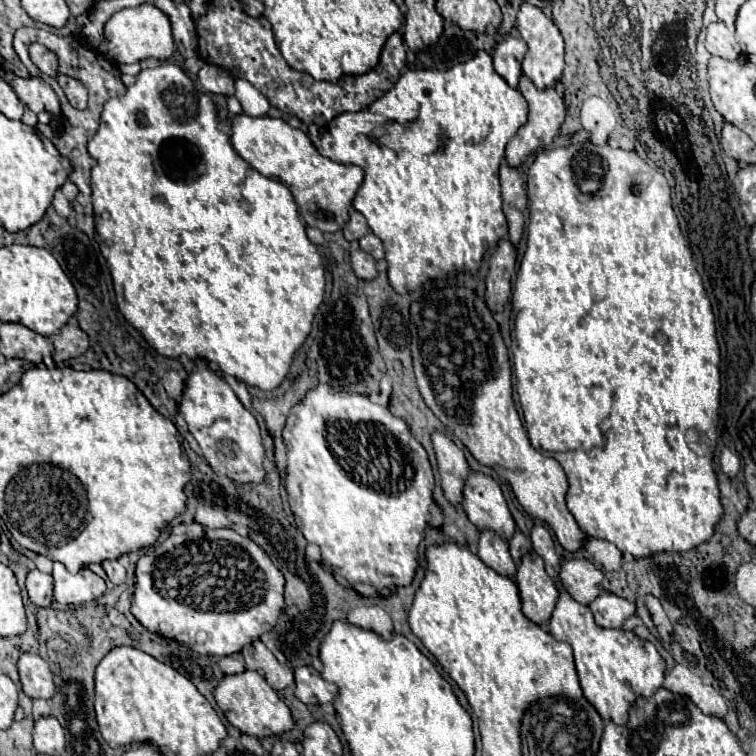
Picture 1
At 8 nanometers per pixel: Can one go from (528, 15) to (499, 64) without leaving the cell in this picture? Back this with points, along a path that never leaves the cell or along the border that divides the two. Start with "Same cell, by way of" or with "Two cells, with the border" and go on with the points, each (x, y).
Two cells, with the border (521, 36), (522, 39), (524, 39), (524, 41), (526, 41), (527, 43), (527, 51), (524, 55), (524, 58), (522, 59), (521, 64), (523, 74)

